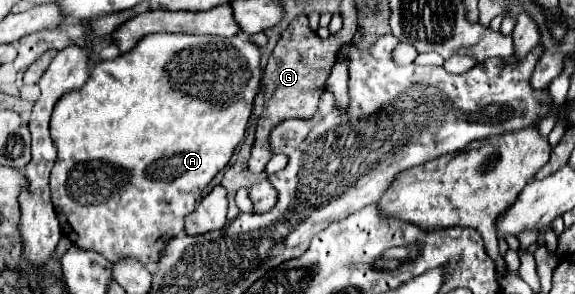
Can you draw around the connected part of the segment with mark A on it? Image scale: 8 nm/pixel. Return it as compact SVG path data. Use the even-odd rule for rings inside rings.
M158 33L158 35L144 37L132 51L122 53L116 59L96 63L90 71L88 81L80 89L72 89L58 99L58 103L54 105L52 121L50 121L50 135L52 135L52 141L58 149L56 163L54 163L52 173L50 173L50 193L52 193L52 203L56 209L56 215L58 215L60 225L62 225L62 233L74 245L80 245L82 249L96 251L114 263L118 263L124 257L138 259L142 265L156 263L160 259L162 251L166 249L168 241L184 231L184 217L194 211L196 201L202 195L204 187L214 179L214 175L218 171L222 171L226 167L226 163L232 157L232 151L242 141L260 79L262 79L260 51L244 35L222 39L222 37Z

